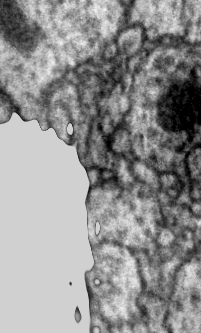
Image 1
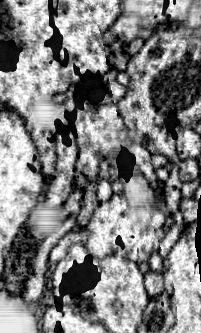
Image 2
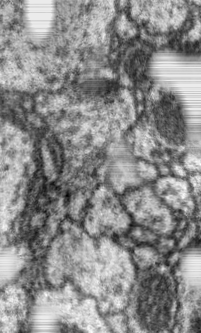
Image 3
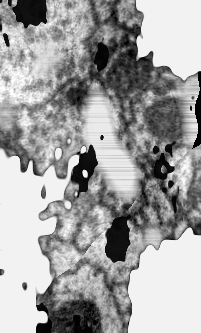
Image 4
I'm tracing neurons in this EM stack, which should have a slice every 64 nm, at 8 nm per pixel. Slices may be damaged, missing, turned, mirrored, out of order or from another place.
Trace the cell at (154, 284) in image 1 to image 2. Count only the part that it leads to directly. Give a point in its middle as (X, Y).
(154, 285)

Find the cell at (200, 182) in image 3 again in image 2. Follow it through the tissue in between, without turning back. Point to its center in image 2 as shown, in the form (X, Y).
(190, 170)

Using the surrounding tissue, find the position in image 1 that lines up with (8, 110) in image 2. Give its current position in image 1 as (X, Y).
(2, 98)

